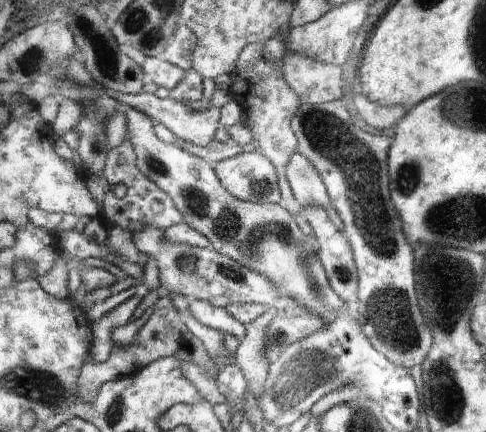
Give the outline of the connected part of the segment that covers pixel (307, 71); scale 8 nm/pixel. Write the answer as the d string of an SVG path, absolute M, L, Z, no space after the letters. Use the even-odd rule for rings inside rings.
M299 52L286 54L283 73L302 105L322 105L342 98L342 67L320 62Z

